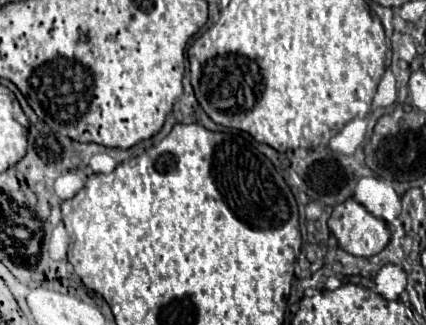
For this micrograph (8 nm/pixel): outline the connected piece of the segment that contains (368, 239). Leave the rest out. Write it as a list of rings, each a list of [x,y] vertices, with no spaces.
[[[348,198],[332,210],[328,228],[336,236],[340,248],[352,256],[374,256],[390,240],[388,224],[372,216],[354,198]]]

